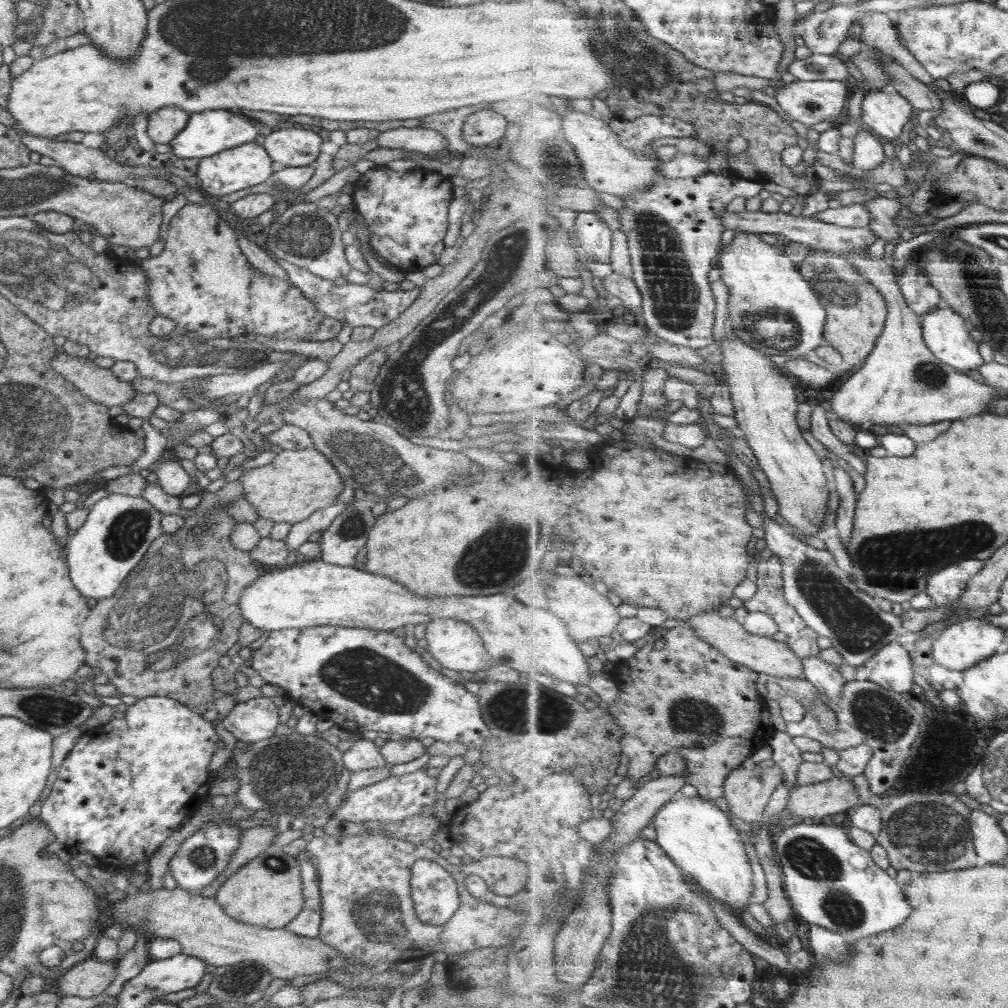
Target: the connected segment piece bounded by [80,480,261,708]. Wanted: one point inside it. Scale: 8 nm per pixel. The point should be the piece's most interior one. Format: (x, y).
(162, 632)

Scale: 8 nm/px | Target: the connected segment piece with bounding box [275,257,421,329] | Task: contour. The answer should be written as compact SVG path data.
M275 257L275 259L278 267L286 272L289 282L300 289L310 301L314 301L318 311L322 311L327 317L340 320L344 324L350 324L353 328L356 328L356 326L382 328L382 326L396 320L420 295L420 288L406 291L376 292L376 290L362 284L347 282L343 286L339 286L330 280L315 276L310 271L299 268L286 260L278 257Z

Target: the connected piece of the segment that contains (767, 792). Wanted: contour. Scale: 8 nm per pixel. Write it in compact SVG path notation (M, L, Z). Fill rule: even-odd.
M748 764L730 774L725 798L738 817L748 822L764 822L770 798L785 780L786 772L779 765L761 768Z

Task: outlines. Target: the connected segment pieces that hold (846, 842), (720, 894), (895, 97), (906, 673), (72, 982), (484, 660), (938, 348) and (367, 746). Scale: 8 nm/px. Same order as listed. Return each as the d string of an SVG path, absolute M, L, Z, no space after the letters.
M798 824L784 830L773 842L785 873L784 885L796 912L806 922L837 930L844 937L852 940L870 938L896 926L902 926L914 912L914 906L908 902L906 890L882 868L868 850L856 843L849 828L828 826L828 824Z
M679 795L660 810L653 822L658 833L658 844L682 866L695 885L731 908L748 910L754 896L753 862L746 852L745 840L742 839L741 832L733 826L728 813L723 812L716 804L712 804L710 799L702 798L701 795L692 798Z
M869 90L862 106L862 119L882 137L898 139L916 112L913 102L896 92Z
M898 640L885 646L864 667L870 673L868 681L876 682L887 690L901 694L911 693L916 685L917 671L914 668L913 655Z
M91 957L76 963L58 980L58 986L64 995L82 998L103 994L116 977L116 962L100 961Z
M440 617L430 621L426 626L425 639L427 641L426 650L442 667L456 670L462 675L469 676L478 670L486 671L493 661L490 654L486 652L480 633L472 625L455 618Z
M944 302L940 309L924 316L922 321L928 347L946 364L966 372L966 370L980 370L987 363L981 354L981 344L970 334L972 324L947 302Z
M359 739L355 744L346 750L342 756L345 768L351 772L360 772L371 768L384 767L387 765L386 760L381 754L374 742L367 739Z

